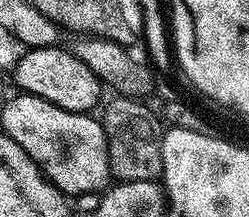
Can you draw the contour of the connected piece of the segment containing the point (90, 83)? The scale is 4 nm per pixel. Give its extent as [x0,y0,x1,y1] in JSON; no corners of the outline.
[16,45,102,114]

